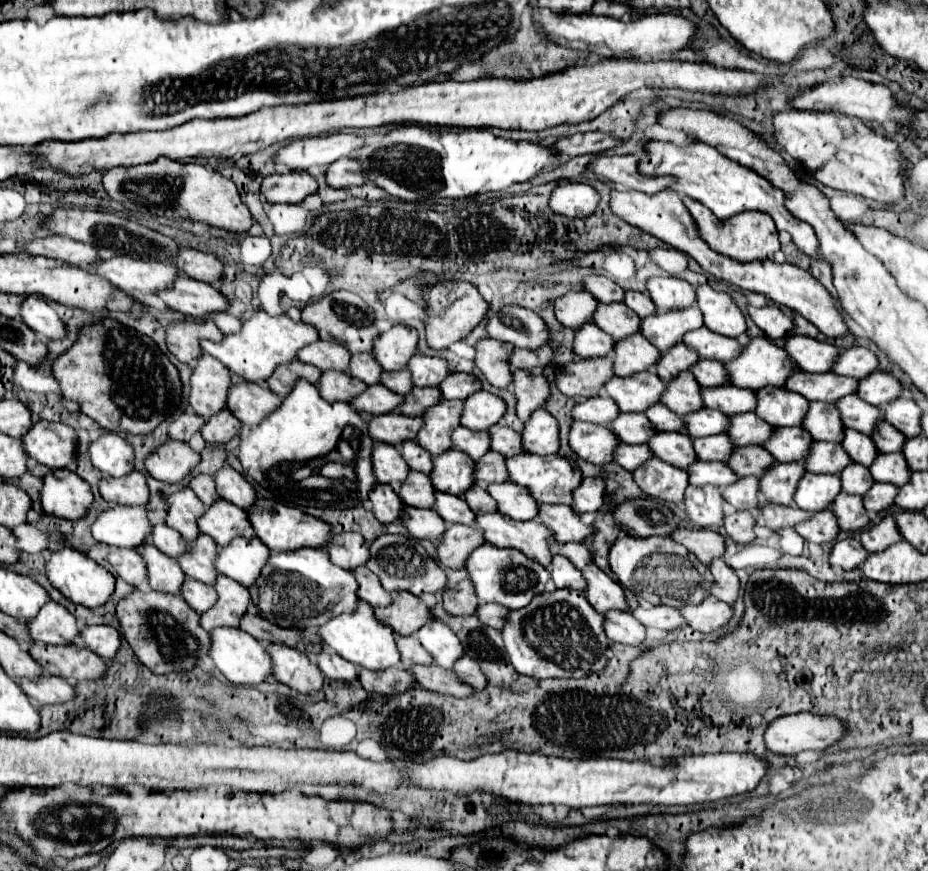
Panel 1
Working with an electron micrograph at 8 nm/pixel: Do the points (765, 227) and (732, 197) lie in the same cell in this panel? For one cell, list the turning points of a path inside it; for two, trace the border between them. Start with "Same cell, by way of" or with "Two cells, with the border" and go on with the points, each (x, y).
Two cells, with the border (706, 206), (719, 220), (726, 220), (731, 218), (731, 216), (735, 216), (735, 214), (751, 210), (764, 212), (775, 221), (778, 231)

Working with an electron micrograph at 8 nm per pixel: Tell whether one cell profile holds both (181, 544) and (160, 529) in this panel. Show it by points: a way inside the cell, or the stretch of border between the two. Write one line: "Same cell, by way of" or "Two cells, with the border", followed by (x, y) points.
Same cell, by way of (180, 547)

